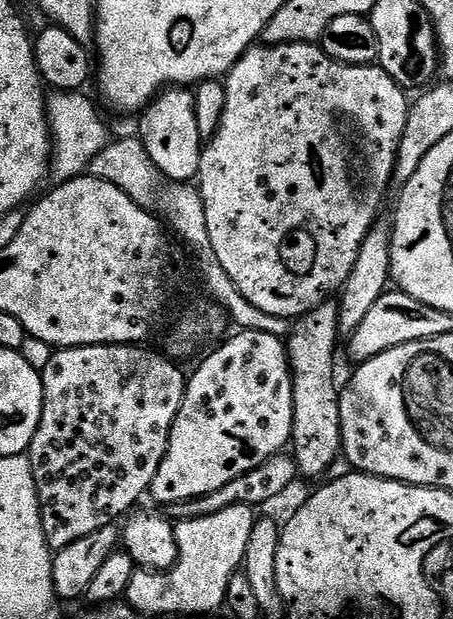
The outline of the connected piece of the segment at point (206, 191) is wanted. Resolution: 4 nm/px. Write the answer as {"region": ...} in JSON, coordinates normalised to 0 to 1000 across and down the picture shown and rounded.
{"region":[[[693,69],[558,74],[514,105],[514,111],[501,116],[497,132],[497,183],[488,183],[488,202],[479,215],[468,225],[455,226],[435,284],[435,304],[450,325],[461,388],[470,393],[472,407],[479,409],[490,433],[506,441],[532,475],[578,504],[651,519],[680,509],[711,489],[724,488],[742,473],[755,472],[770,441],[779,441],[779,428],[788,422],[797,396],[830,365],[828,352],[845,334],[854,300],[868,296],[876,241],[894,215],[903,153],[839,107],[799,108],[755,102],[726,92],[713,84],[711,74]]]}

